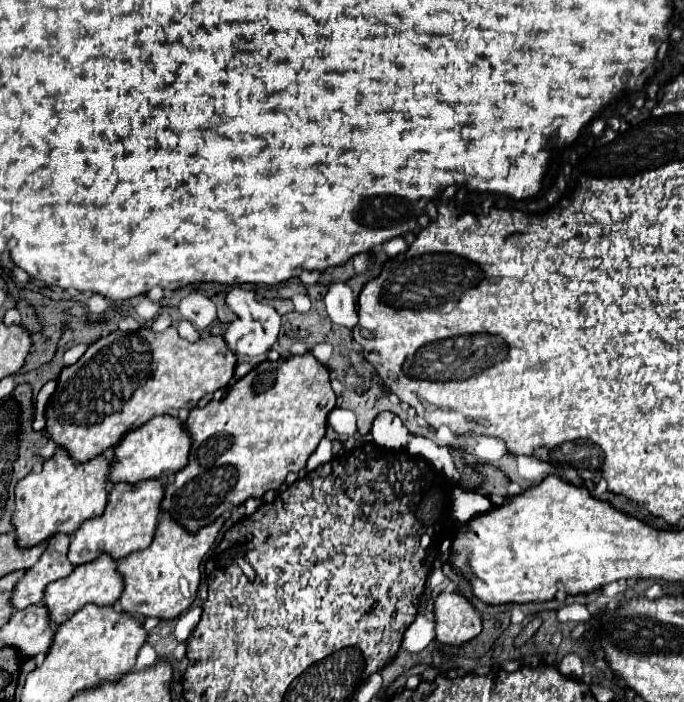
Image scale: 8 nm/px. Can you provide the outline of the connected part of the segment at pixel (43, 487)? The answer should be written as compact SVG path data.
M64 447L44 461L42 471L28 473L16 485L16 511L12 523L16 529L16 541L24 547L42 543L54 533L72 533L78 525L90 517L102 515L108 503L108 475L114 457L98 455L86 463L76 463Z

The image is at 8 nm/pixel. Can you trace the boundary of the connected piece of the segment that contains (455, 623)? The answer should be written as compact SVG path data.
M458 591L440 593L436 603L436 641L460 645L482 631L482 617L474 605Z

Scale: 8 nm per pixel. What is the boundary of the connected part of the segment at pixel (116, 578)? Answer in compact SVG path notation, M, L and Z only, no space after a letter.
M102 553L94 561L76 565L74 571L66 579L58 579L58 581L50 583L46 587L46 593L44 593L44 603L50 609L50 619L56 625L60 625L88 603L114 605L120 599L122 589L124 589L124 577L118 571L118 561L110 553Z

